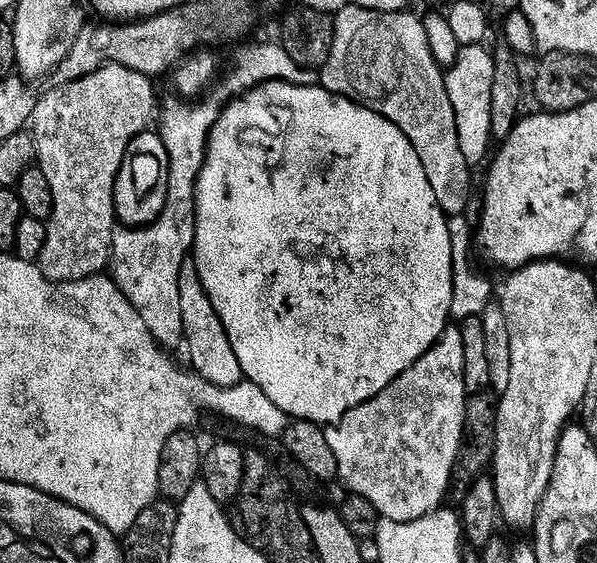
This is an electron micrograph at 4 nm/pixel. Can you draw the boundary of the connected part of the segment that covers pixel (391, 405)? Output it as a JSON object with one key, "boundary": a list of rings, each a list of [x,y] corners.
{"boundary":[[[450,324],[439,340],[403,376],[399,376],[379,396],[351,408],[347,416],[332,423],[326,432],[335,452],[340,481],[349,485],[354,494],[375,504],[382,519],[391,522],[410,522],[442,509],[449,482],[454,481],[453,469],[465,437],[465,369],[463,368],[463,336],[456,325]]]}

